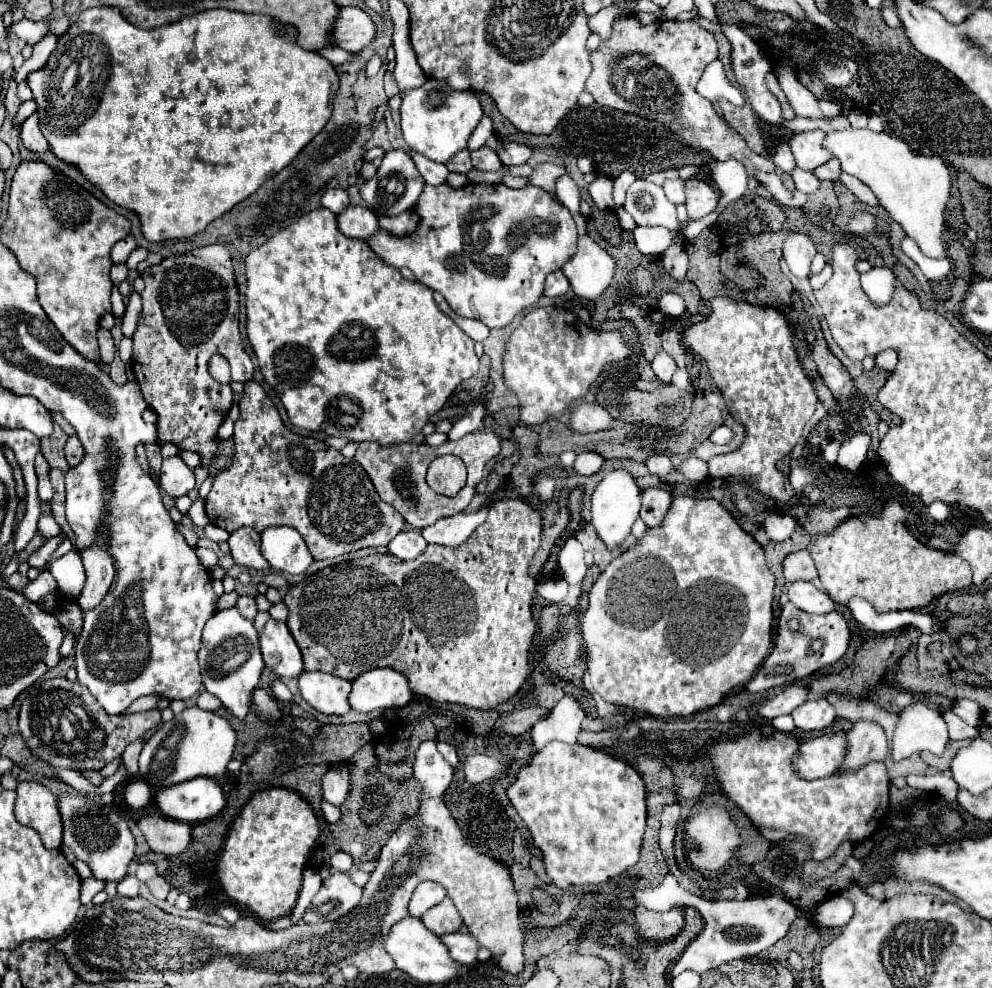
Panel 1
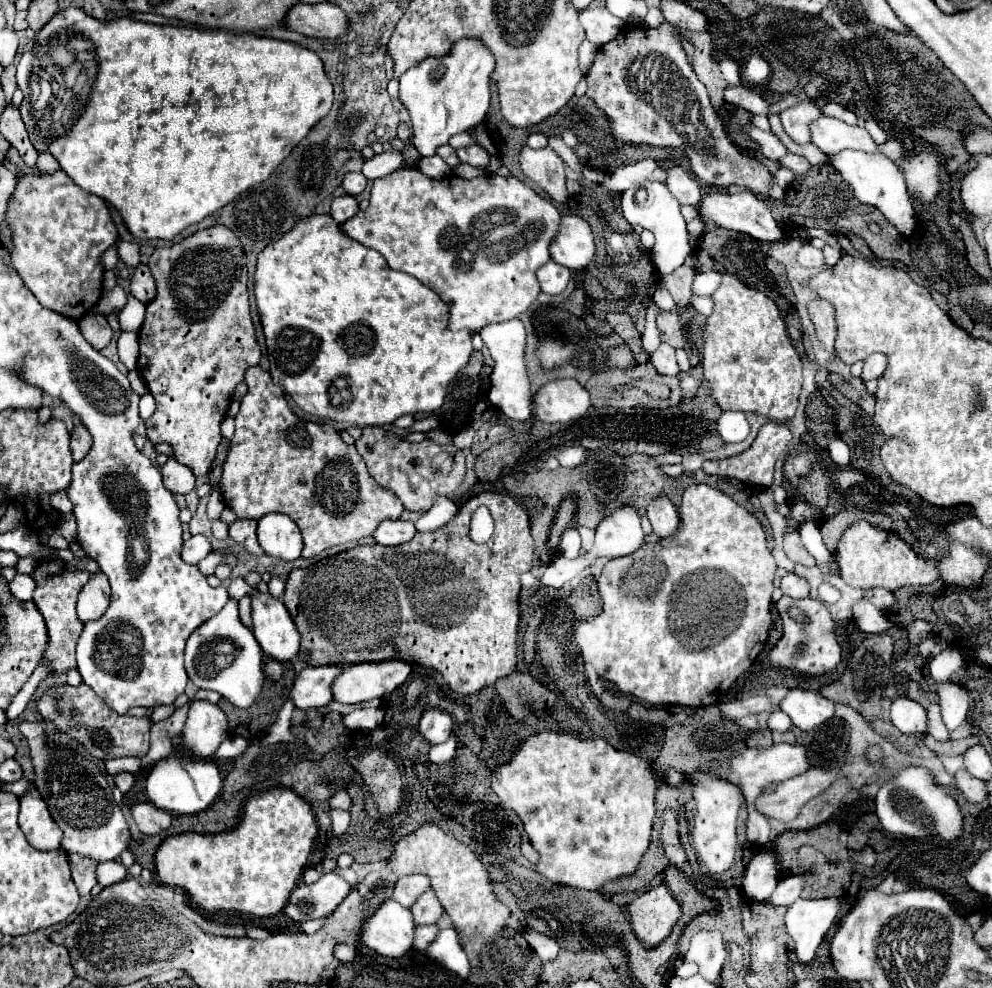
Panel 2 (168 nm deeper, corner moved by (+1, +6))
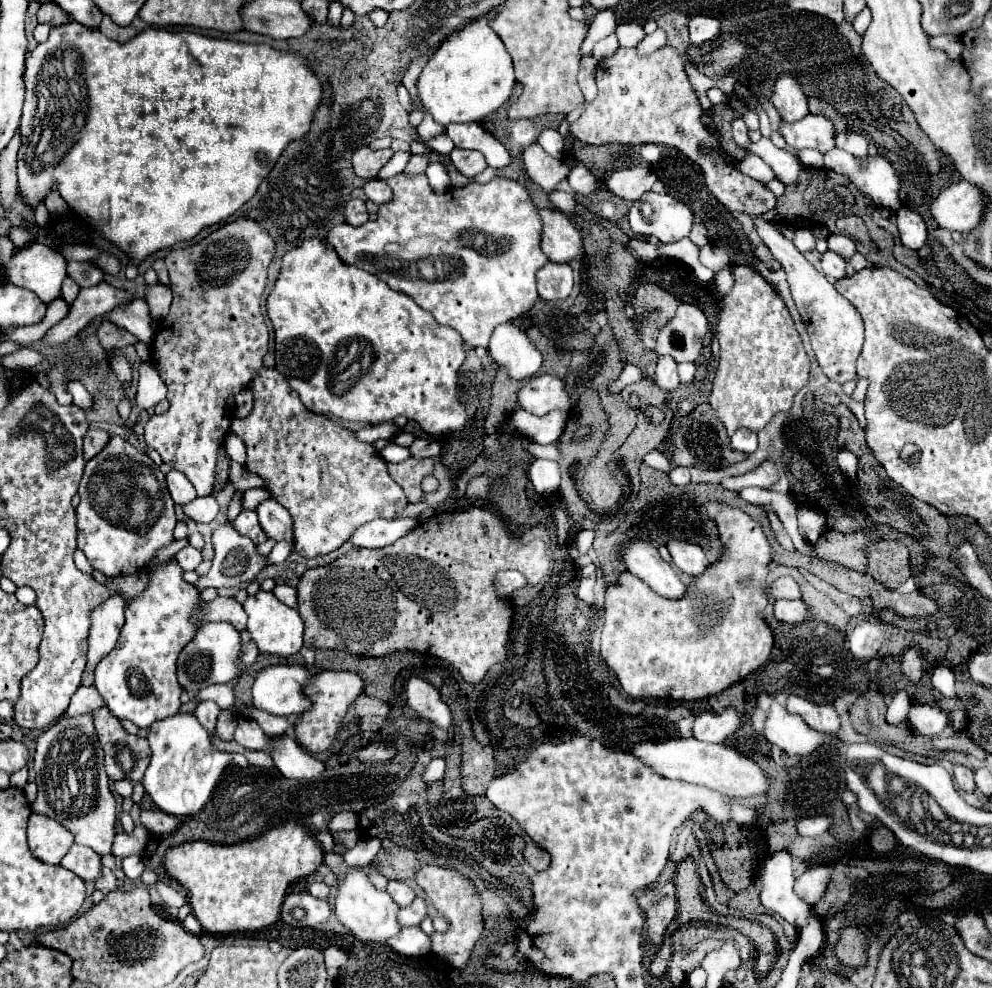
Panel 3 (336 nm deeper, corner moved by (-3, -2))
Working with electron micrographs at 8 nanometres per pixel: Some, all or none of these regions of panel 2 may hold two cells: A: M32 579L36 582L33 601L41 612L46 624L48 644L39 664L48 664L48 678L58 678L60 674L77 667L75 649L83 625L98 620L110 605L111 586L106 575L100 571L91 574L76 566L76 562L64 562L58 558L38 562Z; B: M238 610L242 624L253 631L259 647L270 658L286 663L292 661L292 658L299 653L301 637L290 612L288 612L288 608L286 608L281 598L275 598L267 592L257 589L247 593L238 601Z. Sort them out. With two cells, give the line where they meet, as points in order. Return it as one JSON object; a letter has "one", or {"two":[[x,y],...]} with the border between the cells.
{"A":{"two":[[91,574],[76,598],[75,612],[77,618],[83,624]]},"B":{"two":[[246,594],[250,601],[251,629]]}}

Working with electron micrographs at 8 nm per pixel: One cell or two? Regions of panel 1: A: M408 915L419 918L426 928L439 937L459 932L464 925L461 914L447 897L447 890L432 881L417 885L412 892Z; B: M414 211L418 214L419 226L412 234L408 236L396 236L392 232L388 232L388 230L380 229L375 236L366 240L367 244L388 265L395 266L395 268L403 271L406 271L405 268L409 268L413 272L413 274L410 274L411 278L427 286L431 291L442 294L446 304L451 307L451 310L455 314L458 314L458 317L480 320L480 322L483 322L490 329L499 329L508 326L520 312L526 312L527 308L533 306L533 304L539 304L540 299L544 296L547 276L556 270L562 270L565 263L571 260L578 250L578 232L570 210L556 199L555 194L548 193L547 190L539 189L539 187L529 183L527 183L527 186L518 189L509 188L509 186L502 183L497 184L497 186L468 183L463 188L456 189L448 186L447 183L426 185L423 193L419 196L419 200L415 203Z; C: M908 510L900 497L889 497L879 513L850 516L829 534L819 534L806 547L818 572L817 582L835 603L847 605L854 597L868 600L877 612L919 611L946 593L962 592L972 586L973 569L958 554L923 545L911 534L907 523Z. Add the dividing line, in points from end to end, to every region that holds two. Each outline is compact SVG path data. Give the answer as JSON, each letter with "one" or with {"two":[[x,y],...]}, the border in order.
{"A":{"two":[[446,897],[433,905],[420,919]]},"B":"one","C":"one"}

